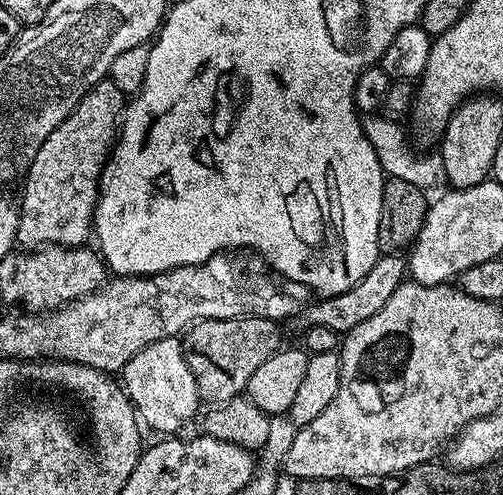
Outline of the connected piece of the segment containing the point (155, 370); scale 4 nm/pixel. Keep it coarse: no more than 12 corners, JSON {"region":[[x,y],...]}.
{"region":[[178,337],[120,371],[141,424],[174,435],[200,406]]}

